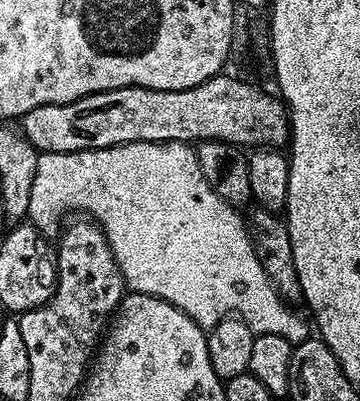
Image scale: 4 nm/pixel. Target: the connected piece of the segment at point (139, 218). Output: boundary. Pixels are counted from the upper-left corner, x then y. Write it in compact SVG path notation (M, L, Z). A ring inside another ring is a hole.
M123 143L99 147L96 151L41 153L38 169L34 172L34 186L30 189L27 222L52 237L61 230L67 211L83 213L102 228L129 292L153 295L172 303L205 329L218 325L218 321L235 317L246 321L256 336L278 333L278 337L286 337L286 341L294 345L309 338L310 327L308 331L307 325L276 294L265 275L248 275L250 247L244 241L236 243L237 212L210 189L206 177L202 177L196 152L189 144Z

